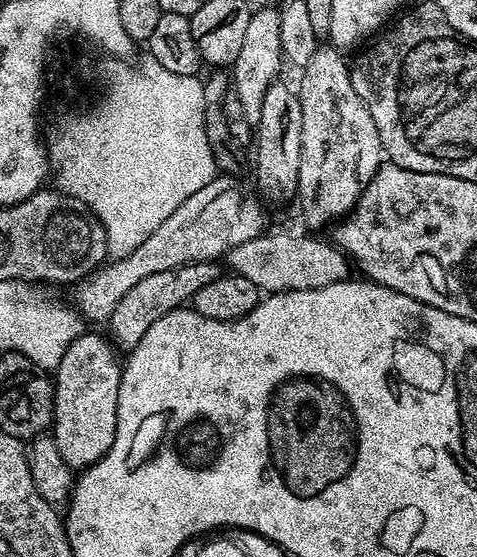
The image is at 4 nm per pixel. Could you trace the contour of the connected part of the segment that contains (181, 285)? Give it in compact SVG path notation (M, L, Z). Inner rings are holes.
M194 262L178 266L169 272L156 272L153 276L145 276L145 280L139 281L134 288L129 288L121 300L117 300L117 308L107 317L106 329L111 329L109 338L120 351L129 352L139 343L141 336L149 332L149 324L161 320L171 310L180 309L184 304L190 303L195 294L207 284L212 284L220 278L220 263L214 262ZM123 349L123 350L122 350Z

